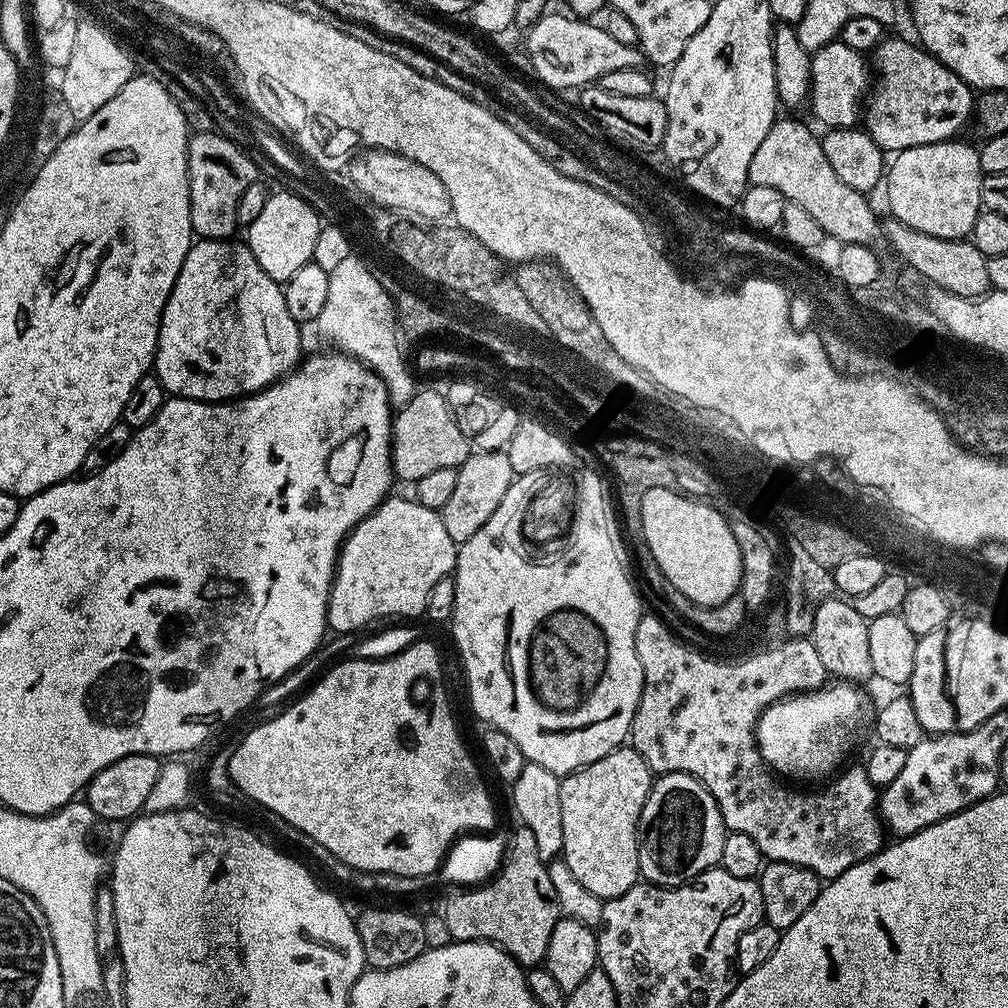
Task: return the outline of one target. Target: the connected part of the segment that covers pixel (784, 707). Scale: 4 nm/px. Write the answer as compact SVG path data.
M852 682L832 683L814 692L779 700L760 716L756 723L756 745L760 748L760 757L773 773L789 776L784 777L789 781L831 777L845 763L843 760L851 754L860 735L867 728L869 731L874 712L871 707L868 709L867 698L856 689L859 687Z

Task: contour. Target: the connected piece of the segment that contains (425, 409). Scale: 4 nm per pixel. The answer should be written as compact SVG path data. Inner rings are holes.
M421 387L408 402L395 413L392 421L392 471L395 479L415 482L434 470L458 469L466 458L472 455L473 445L468 445L468 436L460 429L456 421L457 413L448 405L447 395L443 391L435 392L432 388Z

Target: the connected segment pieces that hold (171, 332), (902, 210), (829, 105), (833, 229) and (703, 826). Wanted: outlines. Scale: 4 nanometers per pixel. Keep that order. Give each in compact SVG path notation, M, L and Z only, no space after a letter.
M197 239L192 249L186 254L186 262L182 262L182 270L178 270L178 282L174 282L174 290L170 290L170 298L164 307L160 333L156 343L156 359L154 361L154 374L162 382L165 393L169 397L182 400L206 400L209 402L231 402L237 398L252 395L254 392L263 392L276 381L288 375L302 359L300 353L301 325L294 318L290 318L290 310L286 307L286 298L281 281L270 278L262 266L254 258L254 254L248 248L247 243L235 244L235 239L205 240Z
M953 138L944 141L943 144L927 144L926 146L914 146L913 148L907 148L901 152L895 153L891 157L890 163L886 168L886 188L888 184L888 212L893 217L901 220L906 226L912 227L914 230L923 232L923 234L933 235L938 239L950 239L950 240L963 240L971 233L974 222L978 218L978 214L981 212L980 206L980 181L982 179L982 173L980 171L980 153L975 147L971 148L968 144L963 144L960 138Z
M839 38L831 40L812 57L810 109L825 129L854 128L862 116L862 101L870 87L870 68L861 53L850 50Z
M777 119L770 134L762 138L762 146L754 150L754 158L750 158L749 184L774 186L788 203L807 210L818 221L818 226L822 226L825 237L832 239L833 236L841 245L875 245L875 240L879 241L882 236L881 217L876 217L875 210L868 205L869 197L865 193L846 186L846 182L834 174L820 142L821 137L815 136L802 121Z
M666 772L657 775L652 781L652 789L646 798L646 802L640 811L640 823L638 825L638 843L636 846L636 858L640 862L639 875L649 884L659 884L662 888L677 888L680 884L687 884L702 875L708 868L715 868L719 865L720 855L722 854L722 842L726 835L724 819L714 802L714 798L700 785L696 777L686 774L685 772Z

